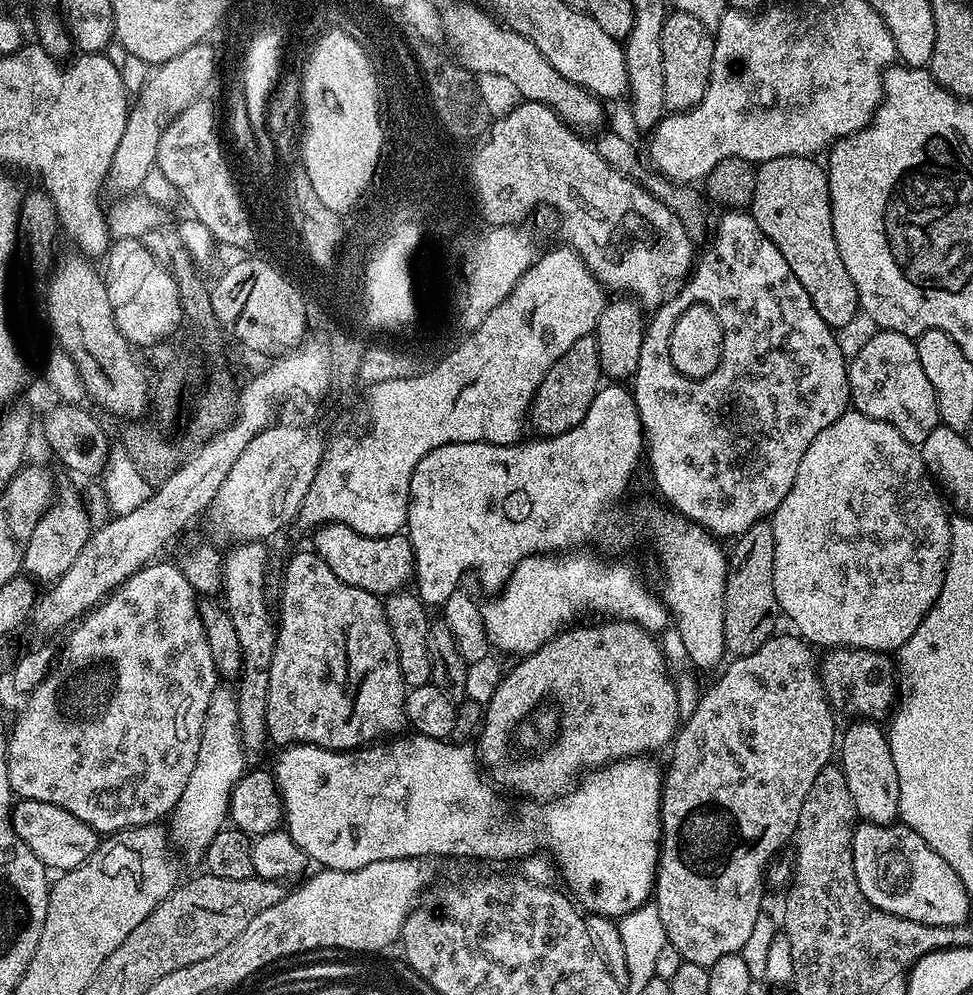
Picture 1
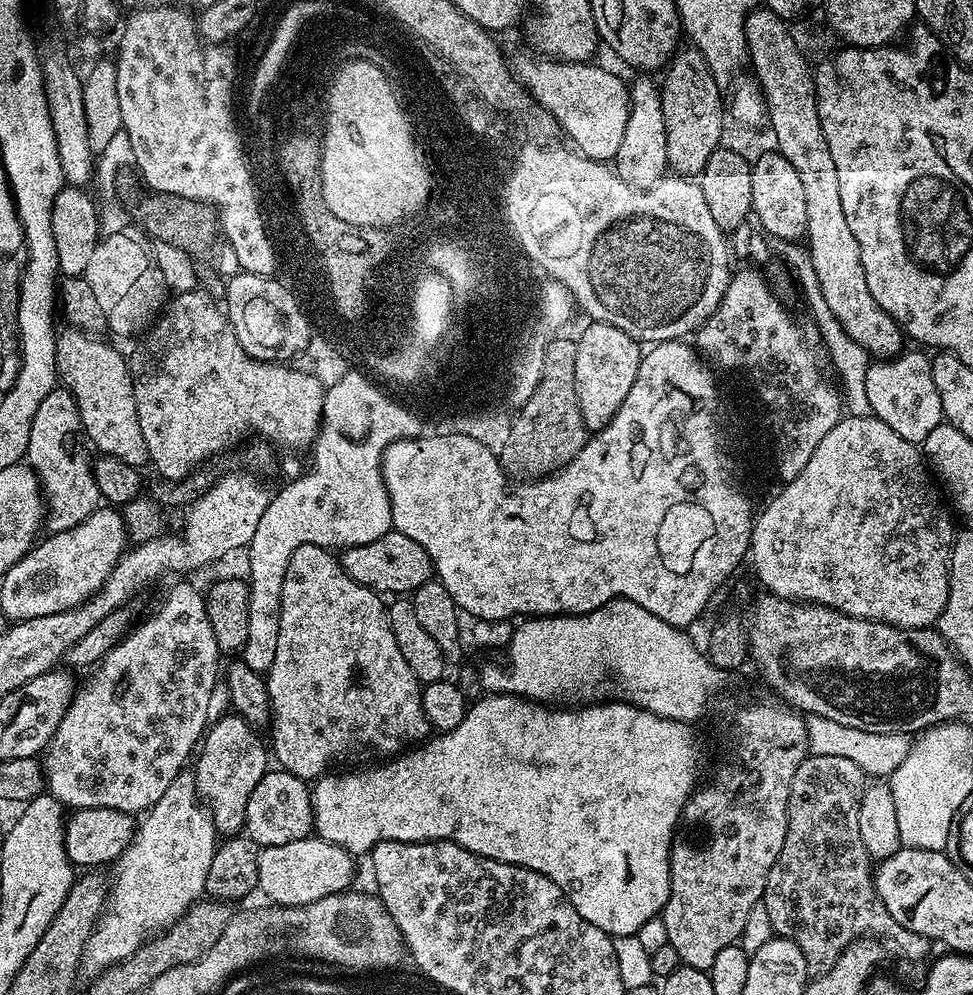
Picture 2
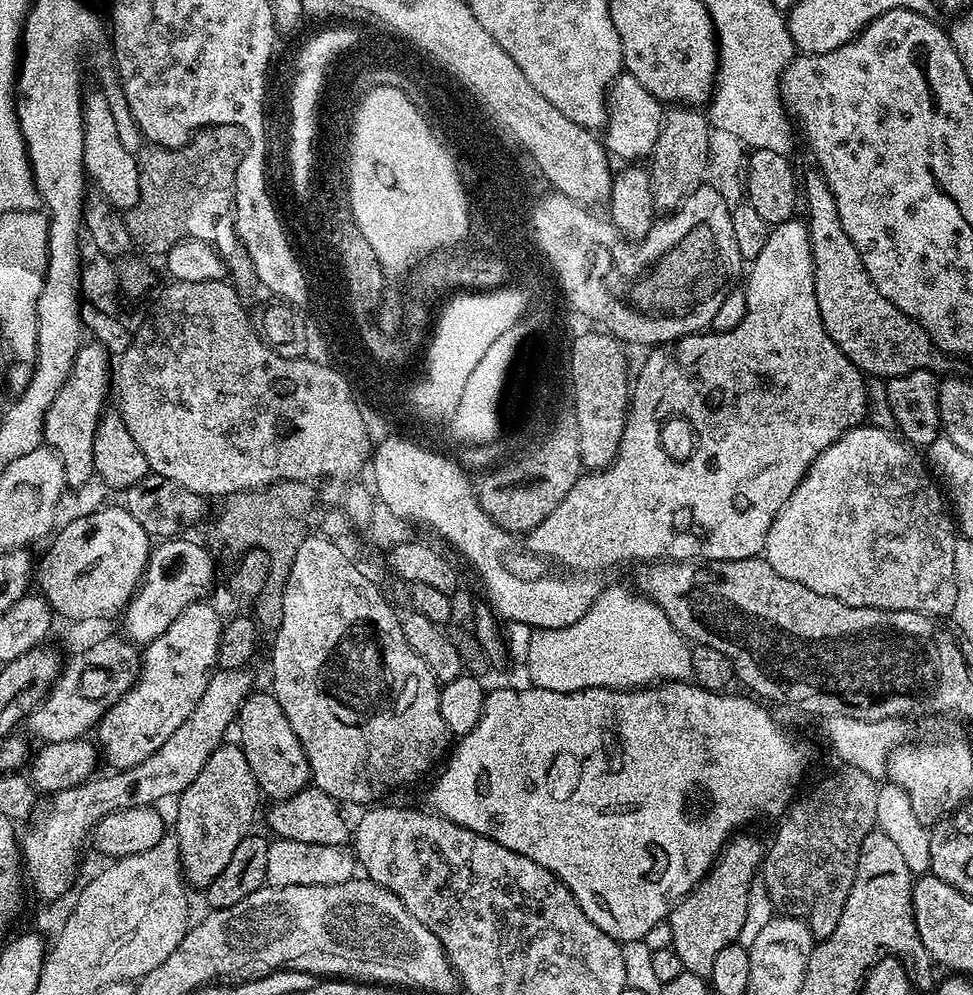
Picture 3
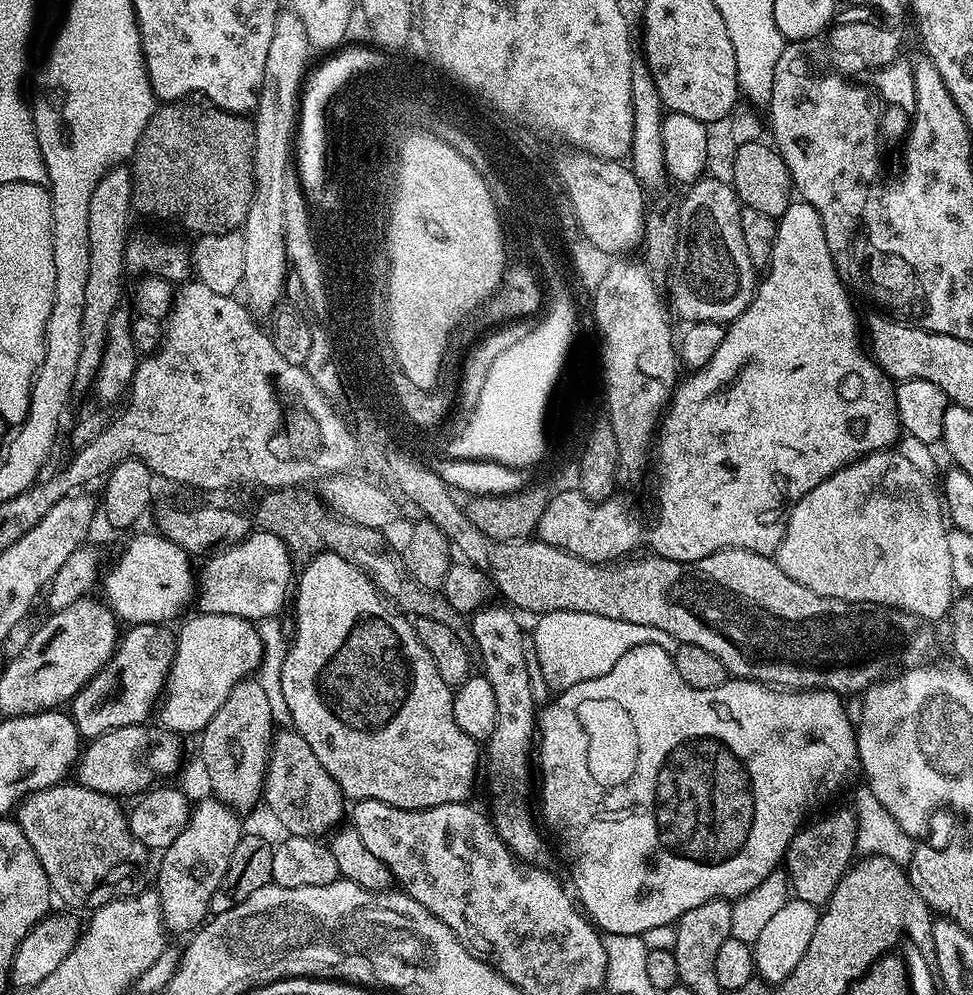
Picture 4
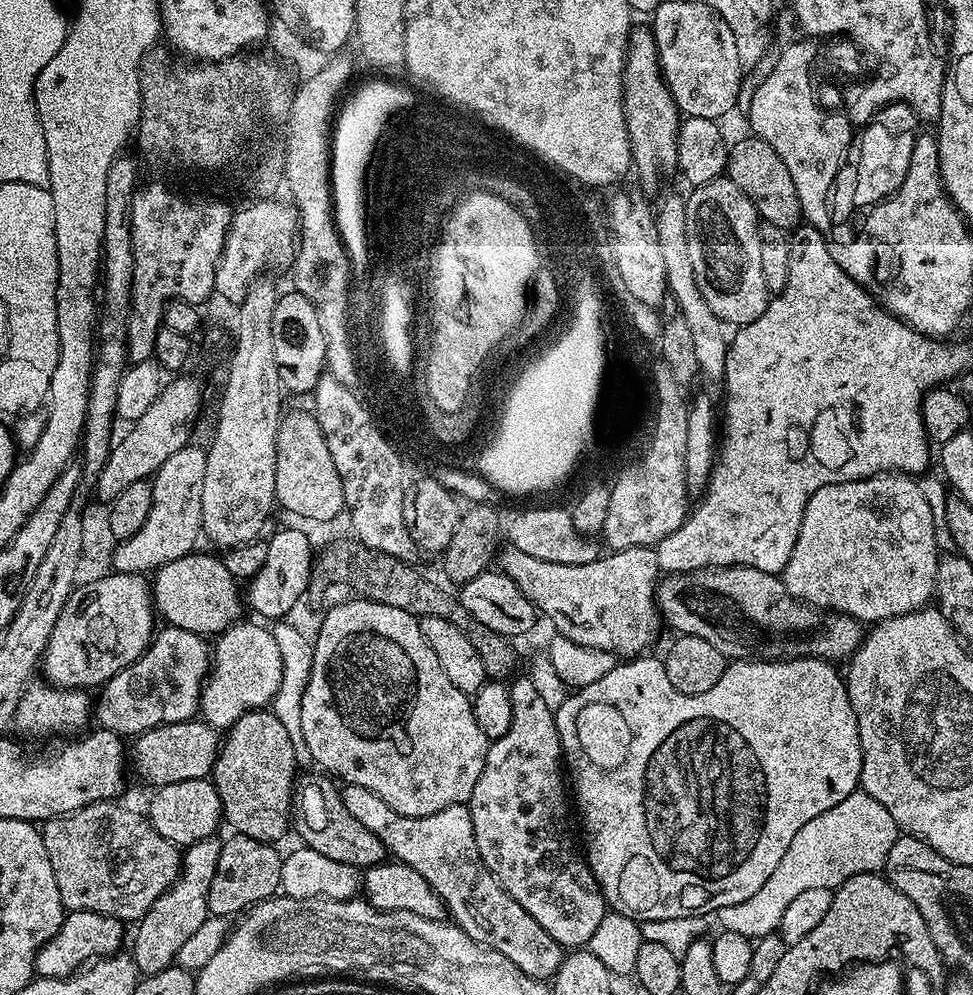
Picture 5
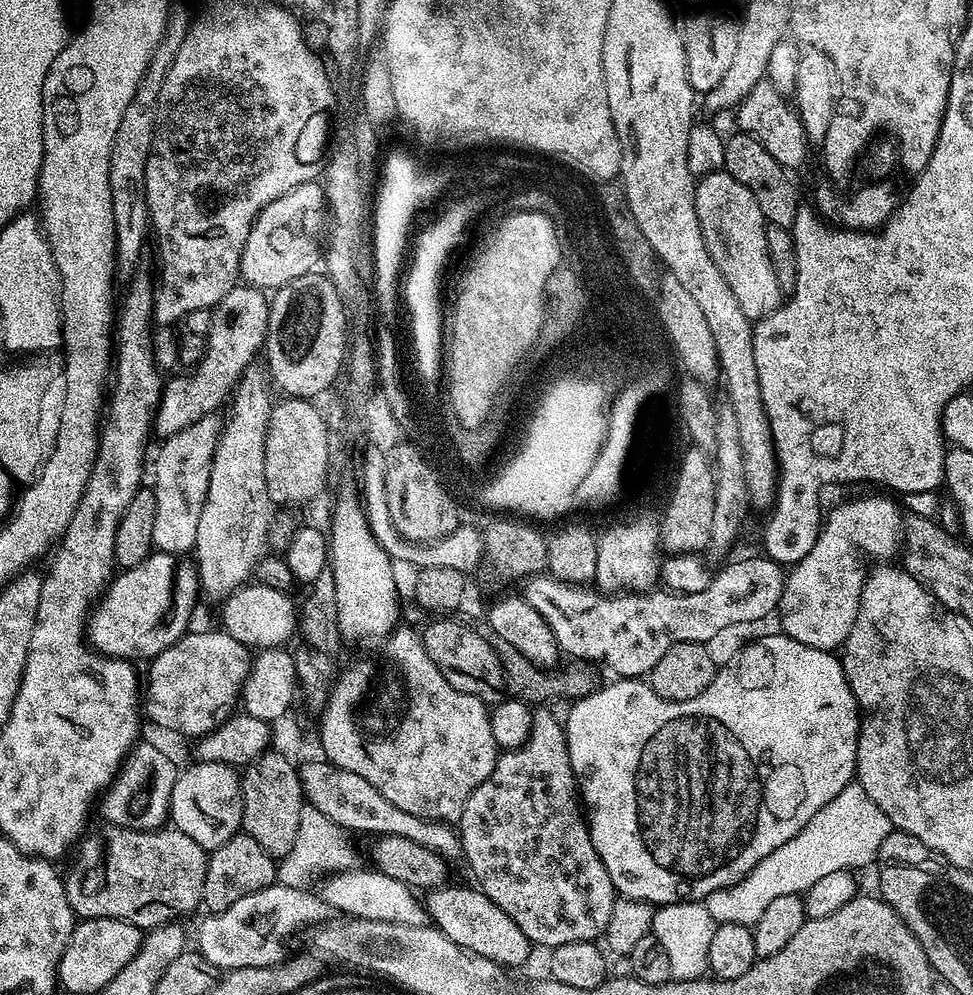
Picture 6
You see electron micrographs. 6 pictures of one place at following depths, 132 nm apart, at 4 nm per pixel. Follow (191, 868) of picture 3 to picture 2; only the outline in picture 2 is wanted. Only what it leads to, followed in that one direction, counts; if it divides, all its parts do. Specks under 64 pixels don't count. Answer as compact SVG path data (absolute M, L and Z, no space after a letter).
M225 714L205 731L198 748L200 758L194 767L196 791L212 815L217 833L224 838L237 835L243 829L246 802L250 802L254 786L258 786L270 770L269 749L256 732L259 731L241 716Z

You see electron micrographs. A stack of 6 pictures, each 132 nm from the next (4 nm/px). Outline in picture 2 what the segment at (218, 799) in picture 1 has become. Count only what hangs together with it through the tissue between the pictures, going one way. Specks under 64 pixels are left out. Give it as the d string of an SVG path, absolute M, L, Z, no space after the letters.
M188 770L178 773L170 786L170 790L166 790L166 794L162 794L162 798L158 798L158 802L154 802L154 806L143 813L136 830L136 839L133 840L129 848L120 855L119 860L115 861L114 869L116 868L116 873L113 874L112 880L110 876L110 887L106 892L106 911L101 915L100 920L96 923L95 930L90 934L90 938L84 947L84 957L80 960L83 975L88 975L88 978L99 976L101 972L105 972L110 966L114 966L118 962L130 958L130 954L134 954L134 950L138 950L147 940L152 939L153 936L159 936L160 933L165 932L174 921L178 918L182 918L182 914L186 914L186 910L205 895L204 887L206 886L206 874L210 874L210 862L214 862L217 843L218 833L212 821L212 815L208 813L207 807L202 803L196 791L195 775Z

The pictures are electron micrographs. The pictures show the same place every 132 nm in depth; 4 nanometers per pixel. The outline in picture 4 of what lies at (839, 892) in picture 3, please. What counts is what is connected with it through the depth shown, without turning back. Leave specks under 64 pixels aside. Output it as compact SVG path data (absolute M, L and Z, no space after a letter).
M851 807L840 808L821 820L805 823L790 842L782 861L795 899L817 906L828 903L838 882L853 863L856 851L856 813Z

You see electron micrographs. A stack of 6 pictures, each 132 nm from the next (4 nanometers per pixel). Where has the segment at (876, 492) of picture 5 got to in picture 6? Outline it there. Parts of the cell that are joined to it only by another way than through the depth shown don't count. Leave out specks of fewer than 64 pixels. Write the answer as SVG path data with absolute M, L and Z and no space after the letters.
M880 495L884 496L848 500L829 516L827 513L814 550L791 565L787 573L779 606L783 635L794 638L794 642L802 642L802 646L814 646L830 653L835 653L846 642L858 618L860 595L864 589L866 567L860 561L859 552L864 556L877 556L877 561L884 562L902 548L905 517L900 517L899 506L888 497L891 495Z

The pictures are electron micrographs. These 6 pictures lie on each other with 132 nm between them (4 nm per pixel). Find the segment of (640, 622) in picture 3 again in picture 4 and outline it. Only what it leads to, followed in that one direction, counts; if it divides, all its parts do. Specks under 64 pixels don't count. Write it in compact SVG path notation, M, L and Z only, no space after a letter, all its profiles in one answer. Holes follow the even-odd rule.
M562 610L546 612L539 617L536 629L530 632L530 648L534 653L534 664L538 676L545 680L552 690L563 690L578 682L586 682L606 674L634 646L653 644L662 650L675 653L678 641L662 630L650 626L638 626L634 622L622 622L614 618L602 618L589 612ZM537 664L537 665L536 665ZM540 667L540 672L539 668Z

